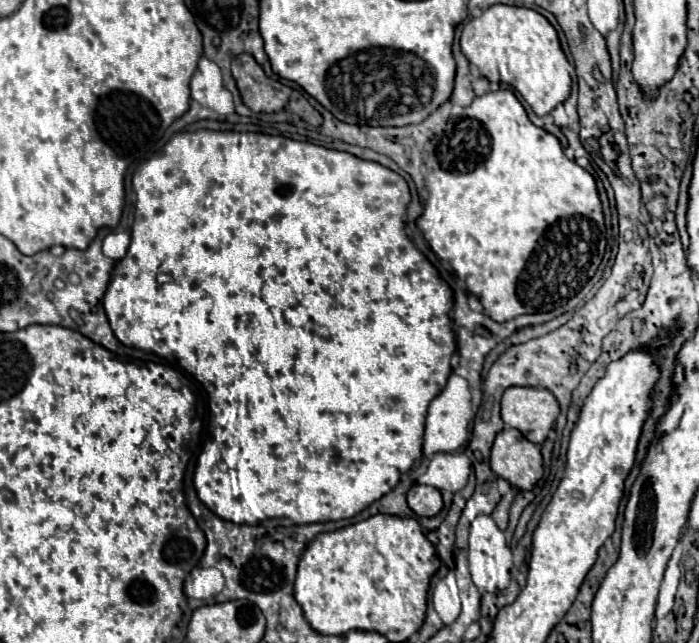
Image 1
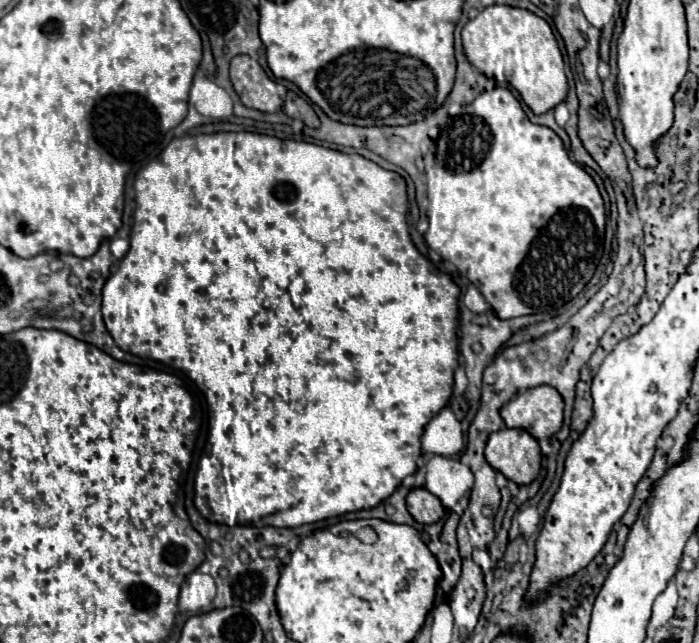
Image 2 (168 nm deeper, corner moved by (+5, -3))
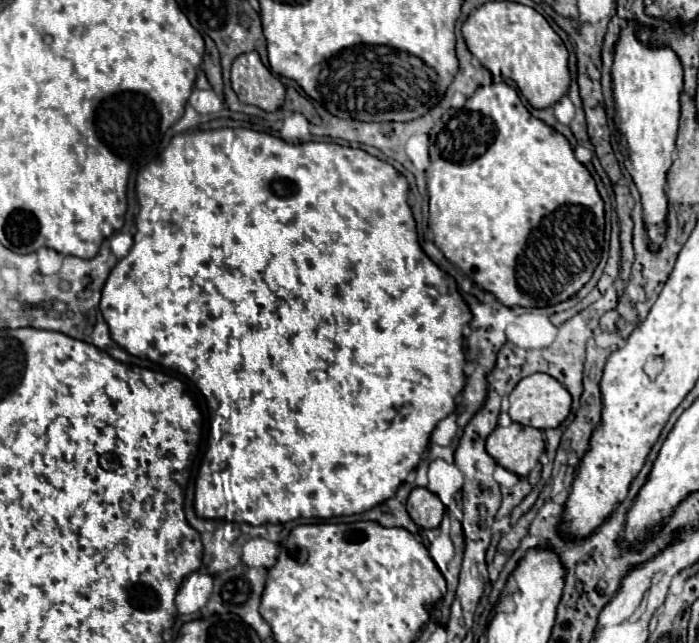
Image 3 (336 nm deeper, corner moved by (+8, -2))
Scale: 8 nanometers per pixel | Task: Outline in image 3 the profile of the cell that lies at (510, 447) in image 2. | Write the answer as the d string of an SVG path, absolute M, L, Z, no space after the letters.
M511 423L509 427L497 427L491 433L485 449L501 467L513 471L521 479L527 479L539 463L545 443L539 429Z

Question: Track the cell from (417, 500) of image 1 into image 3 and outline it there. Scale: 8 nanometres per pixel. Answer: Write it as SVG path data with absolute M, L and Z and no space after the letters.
M415 487L407 499L407 511L417 525L425 529L435 529L441 523L445 505L429 489Z

